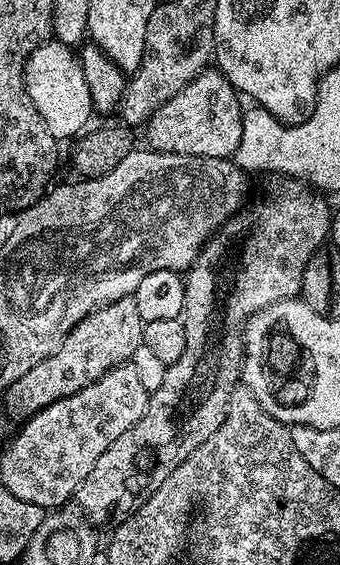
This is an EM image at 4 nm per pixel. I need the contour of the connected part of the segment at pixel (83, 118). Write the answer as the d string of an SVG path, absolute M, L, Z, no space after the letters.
M56 40L39 44L39 48L31 52L25 64L25 91L31 96L31 104L35 104L39 116L43 116L47 132L59 140L76 139L90 125L89 117L94 117L91 92L87 92L80 57L72 47Z

